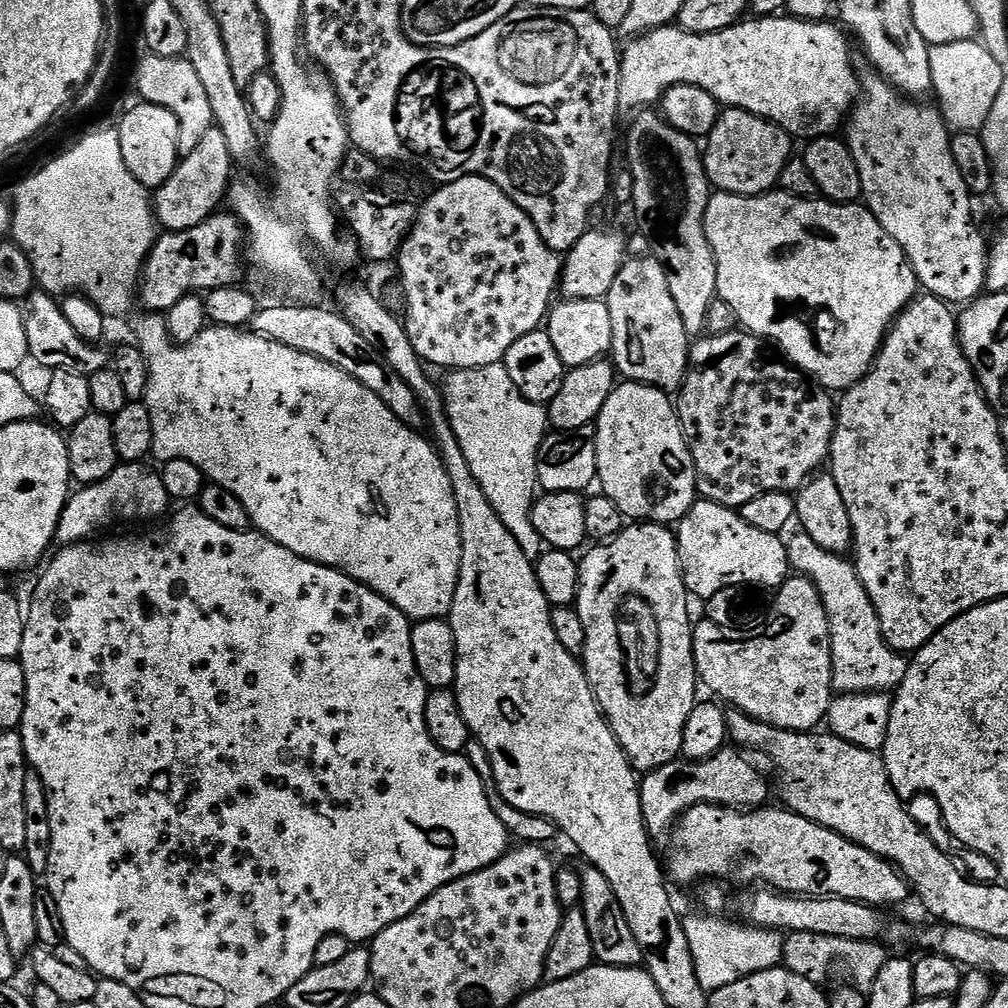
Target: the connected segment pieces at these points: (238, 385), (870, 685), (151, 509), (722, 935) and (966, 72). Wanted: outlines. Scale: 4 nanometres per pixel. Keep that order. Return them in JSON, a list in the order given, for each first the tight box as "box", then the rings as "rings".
[{"box":[135,314,462,621],"rings":[[[160,314],[145,315],[145,320],[136,324],[135,343],[142,350],[150,366],[150,386],[146,390],[143,404],[150,410],[150,422],[154,422],[154,442],[152,456],[157,461],[185,460],[194,462],[198,470],[202,470],[211,483],[222,486],[246,506],[255,531],[263,532],[274,542],[286,546],[294,554],[306,558],[315,564],[338,570],[359,584],[365,584],[382,598],[386,598],[409,621],[443,620],[451,613],[454,594],[460,577],[462,562],[462,534],[458,518],[458,502],[454,498],[454,490],[450,478],[440,460],[440,454],[427,439],[420,437],[415,428],[408,428],[393,414],[362,382],[350,378],[346,370],[338,366],[330,366],[330,362],[322,362],[322,358],[314,358],[310,354],[302,354],[298,350],[290,350],[290,346],[282,346],[278,342],[258,336],[251,330],[238,328],[218,328],[209,326],[204,329],[194,342],[177,344],[168,333],[165,317]]]},{"box":[787,534,909,695],"rings":[[[797,534],[787,541],[788,563],[793,573],[814,582],[826,606],[832,639],[832,687],[837,693],[862,695],[864,693],[891,693],[906,678],[909,661],[896,652],[882,634],[874,602],[858,578],[855,563],[841,553],[822,550],[814,538]]]},{"box":[56,462,170,546],"rings":[[[124,462],[109,476],[102,478],[102,482],[77,487],[69,495],[68,505],[60,515],[56,540],[64,546],[88,542],[100,534],[95,532],[100,532],[119,520],[152,520],[155,516],[162,515],[170,507],[166,486],[162,486],[159,471],[155,467],[147,468],[148,466],[144,462]]]},{"box":[683,914,783,992],"rings":[[[716,914],[699,915],[685,915],[683,922],[698,980],[702,982],[705,992],[717,992],[722,986],[730,986],[730,982],[738,982],[750,974],[758,974],[783,963],[783,933],[777,932],[776,929],[757,928],[748,922],[731,924],[728,920],[720,920],[724,918]]]},{"box":[928,38,1006,133],"rings":[[[976,38],[934,45],[929,47],[928,53],[932,92],[940,99],[938,107],[944,123],[953,133],[979,133],[986,118],[990,118],[990,110],[994,110],[998,90],[1002,90],[1002,82],[1006,79],[1005,68],[998,64],[987,46]]]}]

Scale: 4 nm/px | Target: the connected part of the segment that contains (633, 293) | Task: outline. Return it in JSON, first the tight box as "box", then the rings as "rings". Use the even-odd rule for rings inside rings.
{"box":[605,258,690,394],"rings":[[[632,258],[625,261],[619,270],[619,276],[607,296],[605,304],[610,310],[610,326],[612,327],[611,363],[617,373],[625,381],[634,384],[649,384],[651,388],[659,388],[669,394],[679,393],[690,371],[690,337],[682,326],[682,314],[678,314],[678,306],[674,306],[674,298],[670,295],[669,271],[656,258]]]}

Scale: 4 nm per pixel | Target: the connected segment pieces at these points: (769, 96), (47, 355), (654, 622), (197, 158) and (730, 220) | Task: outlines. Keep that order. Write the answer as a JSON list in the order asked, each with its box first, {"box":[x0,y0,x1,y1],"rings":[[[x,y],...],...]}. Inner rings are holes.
[{"box":[618,14,861,142],"rings":[[[777,14],[745,18],[726,30],[710,34],[694,34],[679,26],[656,28],[629,39],[623,45],[618,102],[628,114],[648,110],[659,105],[674,86],[689,84],[706,90],[722,106],[741,108],[769,120],[793,138],[805,136],[805,141],[811,142],[821,136],[832,136],[839,133],[836,132],[839,128],[841,131],[861,95],[860,76],[852,65],[852,52],[848,49],[849,37],[839,23],[832,23],[828,20],[798,20],[791,14]]]},{"box":[22,290,110,376],"rings":[[[33,290],[23,301],[22,311],[26,322],[28,338],[28,355],[37,360],[47,370],[70,370],[80,372],[83,376],[93,376],[98,370],[109,367],[110,356],[95,343],[89,342],[70,326],[66,319],[61,301],[57,297],[43,291]]]},{"box":[574,522,698,774],"rings":[[[632,522],[624,527],[613,540],[597,543],[592,546],[592,549],[590,548],[583,553],[583,555],[585,554],[584,560],[582,556],[579,561],[580,589],[574,605],[576,612],[582,618],[582,626],[586,626],[586,646],[582,657],[584,672],[588,676],[596,701],[600,703],[601,712],[607,718],[622,750],[628,755],[632,767],[636,769],[637,773],[647,774],[656,768],[671,764],[681,755],[682,734],[686,730],[686,718],[690,718],[690,714],[698,703],[698,697],[696,697],[698,677],[696,675],[696,659],[694,658],[694,642],[692,641],[694,619],[692,620],[692,612],[688,609],[690,593],[684,585],[684,572],[680,569],[680,547],[676,544],[676,532],[671,527],[663,524]]]},{"box":[154,126,234,232],"rings":[[[213,126],[206,130],[202,142],[191,154],[186,154],[177,164],[174,174],[162,187],[154,192],[154,211],[161,229],[168,232],[181,232],[190,230],[211,216],[217,215],[220,203],[225,203],[233,183],[232,168],[234,161],[230,154],[230,146],[226,146],[226,137],[222,130]]]},{"box":[704,190,918,390],"rings":[[[779,190],[765,192],[763,196],[735,196],[729,192],[717,191],[709,195],[708,209],[704,215],[704,229],[716,259],[717,297],[724,300],[726,306],[730,306],[730,310],[734,310],[737,321],[747,331],[769,341],[772,339],[776,344],[784,344],[785,350],[788,351],[787,359],[827,390],[850,389],[872,369],[872,363],[884,344],[884,337],[888,335],[888,329],[906,305],[912,303],[918,295],[916,272],[908,261],[908,255],[902,250],[902,246],[898,246],[898,242],[894,242],[894,238],[890,238],[890,234],[886,234],[886,230],[882,230],[878,218],[874,218],[871,210],[860,202],[837,204],[827,198],[801,198]]]}]

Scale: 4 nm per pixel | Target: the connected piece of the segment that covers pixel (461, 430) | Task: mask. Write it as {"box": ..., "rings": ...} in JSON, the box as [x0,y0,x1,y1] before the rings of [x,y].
{"box":[442,363,550,561],"rings":[[[503,363],[482,366],[481,368],[458,368],[447,373],[448,381],[443,381],[442,391],[444,405],[452,423],[454,434],[462,446],[462,454],[466,454],[466,462],[478,478],[490,506],[506,522],[506,526],[516,536],[522,546],[526,558],[537,561],[542,558],[546,545],[542,534],[534,530],[532,521],[532,505],[538,499],[538,458],[545,436],[549,435],[550,425],[545,405],[535,404],[525,398],[514,386],[510,374],[506,374]]]}

